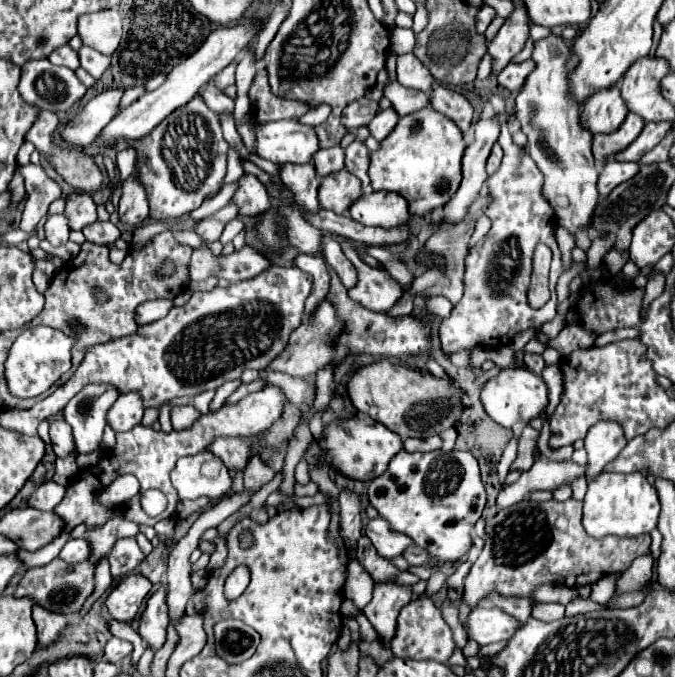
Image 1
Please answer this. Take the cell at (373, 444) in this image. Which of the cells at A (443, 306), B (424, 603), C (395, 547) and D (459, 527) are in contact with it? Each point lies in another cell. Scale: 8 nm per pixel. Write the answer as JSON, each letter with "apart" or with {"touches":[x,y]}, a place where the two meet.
{"A":"apart","B":"apart","C":"apart","D":{"touches":[386,468]}}

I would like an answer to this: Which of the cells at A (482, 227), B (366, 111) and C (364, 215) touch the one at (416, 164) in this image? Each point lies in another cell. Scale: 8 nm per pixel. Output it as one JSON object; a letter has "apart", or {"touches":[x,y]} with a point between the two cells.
{"A":"apart","B":"apart","C":{"touches":[399,194]}}

